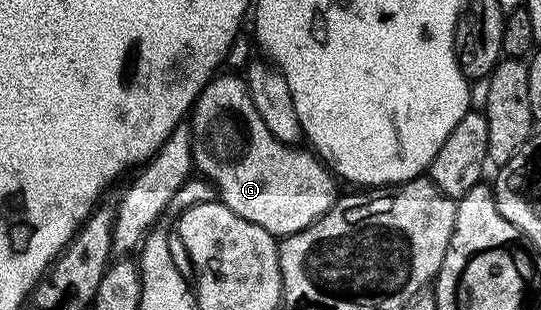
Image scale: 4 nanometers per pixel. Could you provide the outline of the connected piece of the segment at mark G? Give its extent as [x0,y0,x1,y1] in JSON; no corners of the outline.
[190,73,338,236]

